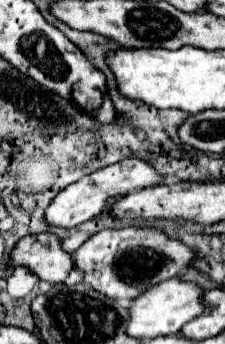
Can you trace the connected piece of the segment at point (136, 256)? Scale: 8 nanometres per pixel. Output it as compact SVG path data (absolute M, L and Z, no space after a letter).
M106 229L92 235L80 249L74 251L74 269L82 271L84 283L92 289L108 295L110 299L134 299L148 287L158 285L160 281L182 275L194 259L194 251L182 241L170 239L158 229Z

